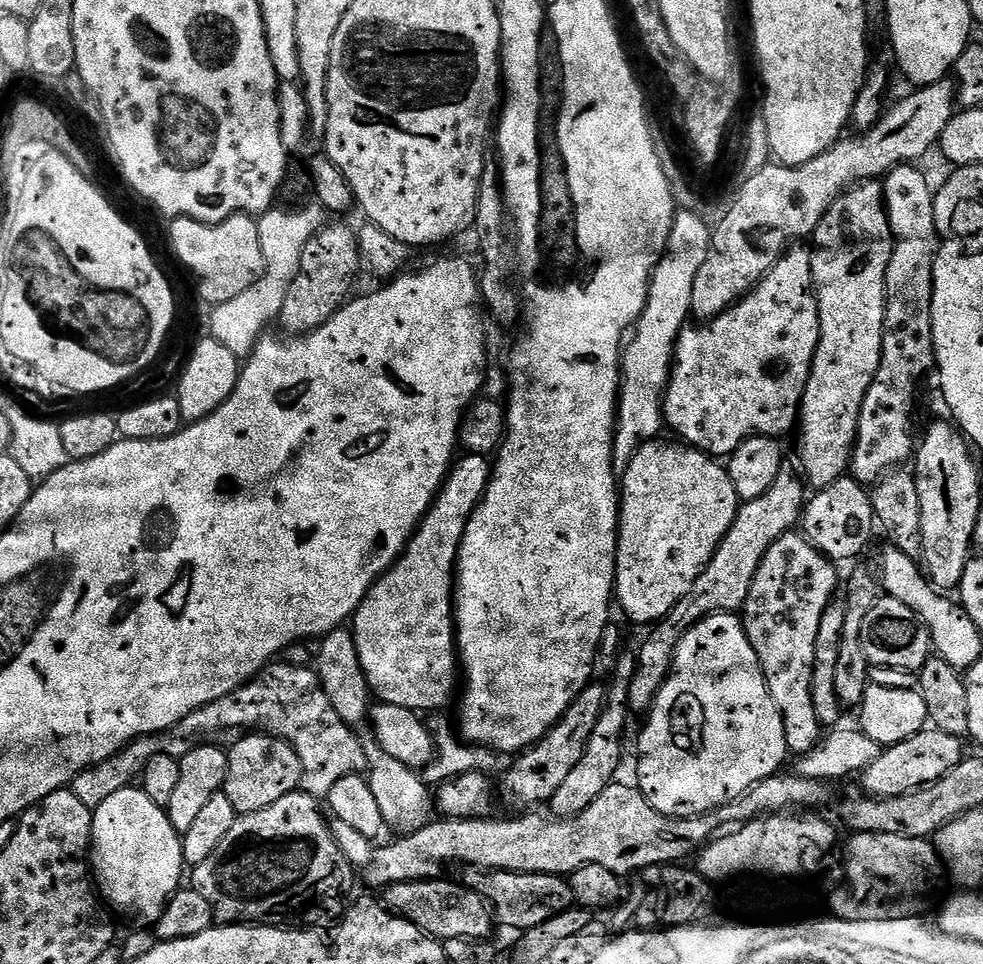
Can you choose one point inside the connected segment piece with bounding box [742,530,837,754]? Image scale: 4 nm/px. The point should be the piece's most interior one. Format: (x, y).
(793, 586)

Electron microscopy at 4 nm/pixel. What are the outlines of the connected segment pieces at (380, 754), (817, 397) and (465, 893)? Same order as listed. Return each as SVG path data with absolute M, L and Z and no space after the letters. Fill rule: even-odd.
M365 735L363 741L368 763L366 779L370 790L374 790L374 799L378 802L378 810L382 810L385 829L389 833L396 832L392 834L397 837L402 837L414 834L432 823L434 804L430 799L429 785L425 784L423 775L419 771L407 768L402 762L398 762L398 758L390 758L390 754L386 754L386 750L382 750L375 735Z
M861 182L854 188L849 188L844 195L830 206L830 210L822 218L822 222L816 227L814 241L816 248L812 252L812 283L816 289L816 301L818 302L818 314L820 315L820 337L814 354L814 362L810 370L810 382L806 382L806 394L800 403L800 415L798 417L798 433L800 432L800 461L799 467L802 475L813 489L819 490L830 486L838 478L842 478L849 471L852 463L852 447L858 434L858 420L860 407L866 398L866 390L870 390L870 382L874 382L874 374L878 374L880 355L882 354L882 334L884 333L884 283L886 282L886 270L890 266L892 257L892 231L888 221L888 211L884 208L884 189L876 182Z
M445 878L430 880L411 880L398 882L383 889L383 907L389 912L403 916L404 919L417 924L423 932L435 936L443 942L450 938L466 938L467 940L488 940L491 937L494 913L491 904L472 888L464 887L463 883Z

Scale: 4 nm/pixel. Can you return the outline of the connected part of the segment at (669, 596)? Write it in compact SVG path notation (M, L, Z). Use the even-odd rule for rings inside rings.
M665 438L647 440L630 458L622 472L620 527L616 537L616 587L614 600L636 624L655 625L698 582L702 570L714 558L722 538L730 530L741 506L727 467L698 448L683 442L671 444Z

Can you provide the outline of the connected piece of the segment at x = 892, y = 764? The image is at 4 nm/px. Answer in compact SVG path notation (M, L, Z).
M928 726L891 747L885 747L880 757L869 766L862 774L864 780L863 791L874 797L881 796L905 796L908 792L917 792L928 784L936 784L938 778L942 778L958 762L962 762L966 755L965 741L958 736Z

